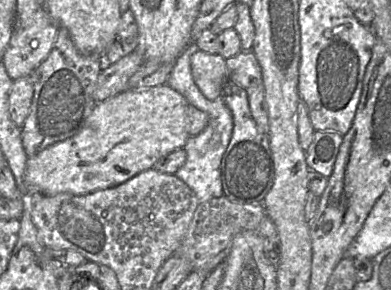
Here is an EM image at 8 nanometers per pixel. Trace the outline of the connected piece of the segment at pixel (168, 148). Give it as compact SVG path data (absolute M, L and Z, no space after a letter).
M166 84L127 89L96 103L74 136L27 158L23 193L85 195L128 181L152 168L160 158L184 147L190 137L187 130L188 105L180 93Z

